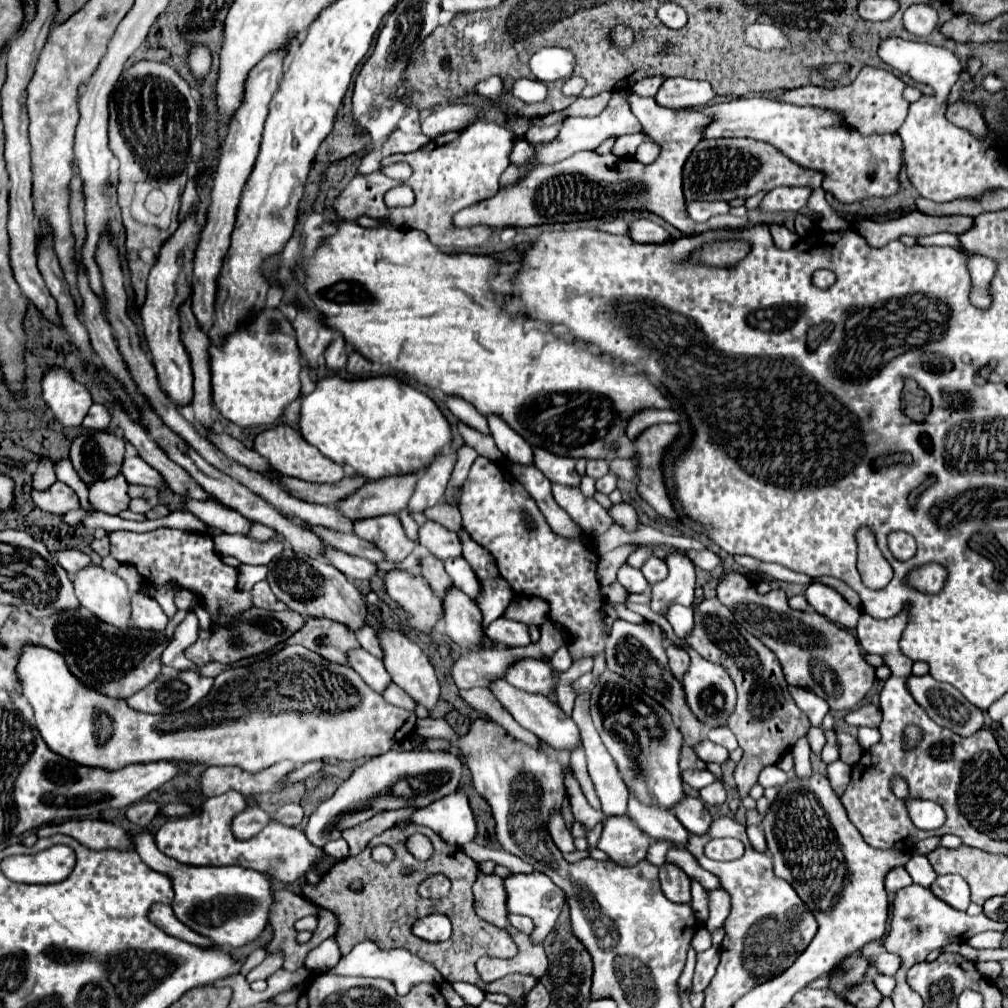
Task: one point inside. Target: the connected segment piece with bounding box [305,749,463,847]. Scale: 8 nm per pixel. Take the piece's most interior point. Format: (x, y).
(397, 779)

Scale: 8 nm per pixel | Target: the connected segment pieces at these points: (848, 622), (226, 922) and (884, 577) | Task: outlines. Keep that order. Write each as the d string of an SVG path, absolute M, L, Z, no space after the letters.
M811 583L805 597L809 605L829 621L845 625L847 629L855 629L861 613L853 609L833 587L827 587L823 583Z
M151 831L129 833L135 841L135 851L139 857L155 871L165 873L173 879L175 901L173 913L187 927L209 937L213 943L223 947L243 947L251 941L257 941L265 927L269 925L269 911L273 905L273 885L271 881L251 869L243 867L189 867L181 865L175 859L169 859L157 849L155 837Z
M867 527L857 531L857 553L859 553L857 569L861 573L863 583L869 589L883 589L891 581L893 569L879 551L875 535L871 535Z

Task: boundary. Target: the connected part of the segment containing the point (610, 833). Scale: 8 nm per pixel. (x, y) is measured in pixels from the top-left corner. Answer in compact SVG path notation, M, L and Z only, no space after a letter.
M629 815L607 817L603 825L605 827L597 847L603 849L611 861L619 865L635 865L643 861L647 847L651 845L651 837L639 833L639 827Z

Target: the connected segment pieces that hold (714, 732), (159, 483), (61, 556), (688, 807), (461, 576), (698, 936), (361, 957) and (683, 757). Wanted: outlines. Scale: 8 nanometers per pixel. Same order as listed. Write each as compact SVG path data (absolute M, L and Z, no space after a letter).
M726 726L713 727L713 729L709 729L707 737L708 739L711 739L713 743L719 743L719 745L727 747L729 751L733 751L733 749L737 747L737 739L735 739L735 735L733 735Z
M139 455L125 457L121 473L125 475L125 479L129 483L135 483L135 485L149 485L149 487L163 487L165 485L163 475L157 469L153 469L151 465L147 465Z
M61 549L57 551L57 561L69 575L73 575L79 569L87 567L91 563L91 557L79 549Z
M687 795L687 801L683 805L675 805L675 815L679 821L683 821L683 827L691 833L707 833L711 825L711 815L705 809L705 803L697 797Z
M463 557L447 559L445 569L447 569L447 573L449 573L449 577L457 589L467 593L469 597L475 597L479 593L479 581L477 581L471 565Z
M701 927L693 936L691 945L697 953L706 951L712 946L711 934L705 929L705 927Z
M361 941L361 943L365 943L365 945L357 945L351 953L342 956L341 961L329 969L329 973L357 977L387 977L395 983L399 995L405 995L417 983L423 983L423 981L433 983L433 981L441 979L439 971L431 963L419 959L417 955L409 953L407 949L381 949L379 945L373 945L373 941Z
M683 745L681 755L679 755L679 767L681 767L681 771L687 771L687 769L705 769L705 761L699 761L695 751L691 747Z

